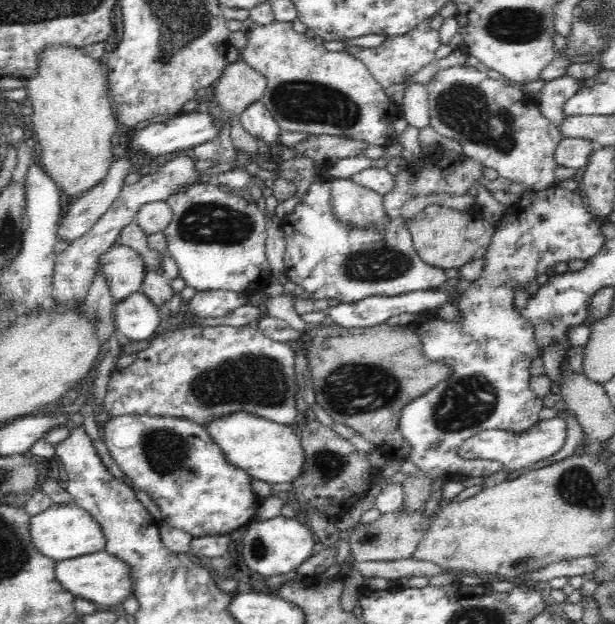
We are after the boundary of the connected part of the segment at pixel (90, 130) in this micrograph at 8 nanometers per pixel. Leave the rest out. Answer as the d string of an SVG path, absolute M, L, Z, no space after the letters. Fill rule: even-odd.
M51 47L41 55L41 67L33 77L26 78L24 88L27 91L26 103L33 108L31 121L35 147L41 151L47 175L59 185L59 189L63 189L65 195L87 193L108 174L111 161L116 157L111 149L111 137L120 125L112 109L107 74L101 63L85 54L83 48Z

